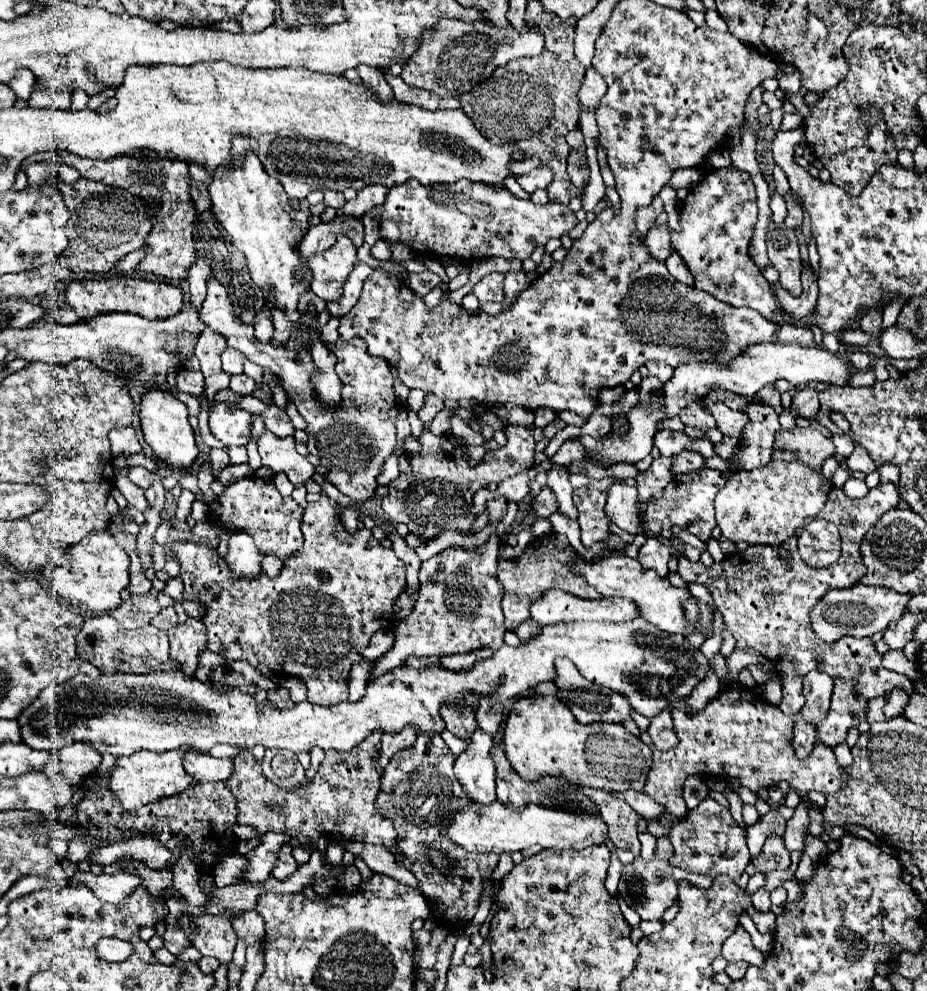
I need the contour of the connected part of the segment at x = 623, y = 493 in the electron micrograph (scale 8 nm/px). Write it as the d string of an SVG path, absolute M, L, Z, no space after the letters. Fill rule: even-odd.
M615 483L607 495L607 515L611 521L631 535L647 535L641 527L641 509L637 507L637 489L627 483Z

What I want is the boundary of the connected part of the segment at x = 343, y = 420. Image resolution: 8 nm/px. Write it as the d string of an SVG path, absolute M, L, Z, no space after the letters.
M211 277L207 283L207 297L199 311L199 319L209 329L221 333L227 339L229 347L239 349L249 361L261 365L263 369L271 369L277 377L281 377L289 399L297 405L299 413L309 423L309 453L319 457L321 465L331 469L325 479L337 485L339 491L343 491L357 503L369 499L377 487L377 475L381 473L385 459L393 453L397 443L395 417L399 413L399 401L393 393L393 377L387 361L369 355L361 337L355 337L351 341L339 339L335 343L327 343L327 347L337 355L335 373L343 381L343 401L337 407L323 409L313 399L315 395L309 383L313 365L309 353L295 353L283 347L273 347L269 343L259 343L253 335L253 325L247 325L235 317L231 301L227 297L227 289L215 277Z

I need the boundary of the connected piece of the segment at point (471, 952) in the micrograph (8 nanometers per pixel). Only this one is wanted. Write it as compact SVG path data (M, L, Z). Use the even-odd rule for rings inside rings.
M472 944L468 947L464 957L464 964L468 967L478 967L482 963L482 954L480 949L477 949Z

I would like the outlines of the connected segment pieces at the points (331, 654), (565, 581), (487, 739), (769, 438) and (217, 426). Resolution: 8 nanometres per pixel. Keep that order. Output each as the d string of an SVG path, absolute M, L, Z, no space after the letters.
M325 493L321 495L321 499L317 503L309 503L303 511L303 523L301 523L301 531L303 531L303 537L305 537L305 543L301 549L297 549L295 553L291 553L291 557L285 561L283 569L279 571L277 577L267 577L265 573L259 573L257 577L251 577L251 579L243 579L243 577L235 577L235 573L229 569L225 557L219 555L217 551L217 545L213 543L199 543L199 541L179 541L171 553L177 557L179 565L181 565L181 581L185 585L183 589L183 599L185 601L199 601L205 605L205 617L203 617L203 623L207 627L207 649L211 649L213 653L219 653L223 655L225 659L235 659L235 661L247 661L249 665L253 667L259 667L259 665L267 665L269 669L273 669L275 673L283 673L287 677L299 677L305 685L307 685L307 699L311 703L317 703L317 705L337 705L343 701L343 695L347 693L347 681L349 681L349 671L355 663L359 663L363 659L363 649L369 645L369 639L373 633L377 631L383 631L383 629L389 629L391 627L391 621L383 615L395 615L393 611L393 603L395 599L401 595L401 591L405 591L405 563L395 555L395 551L391 547L383 547L379 543L379 539L373 537L373 531L363 527L363 529L357 529L357 531L347 531L341 523L341 515L337 511L337 505L335 501L331 501Z
M549 533L543 537L533 539L519 557L509 559L509 561L499 561L499 581L503 583L505 589L505 597L501 601L503 613L505 613L505 627L511 631L515 629L515 625L527 621L527 609L531 605L531 601L535 601L535 597L539 597L539 593L543 593L543 589L565 589L569 593L575 593L579 597L587 597L587 599L599 599L601 595L595 593L595 589L591 589L581 577L575 577L569 573L567 565L573 557L573 549L567 541L565 535L559 533Z
M481 729L471 737L471 745L455 759L455 775L463 793L479 803L495 801L495 765L491 759L493 735Z
M767 403L753 405L745 411L751 419L751 425L743 429L743 449L731 459L737 469L755 469L767 465L771 453L775 451L775 433L781 429L779 415Z
M217 403L209 413L209 429L227 447L247 445L251 435L251 413L231 403Z

